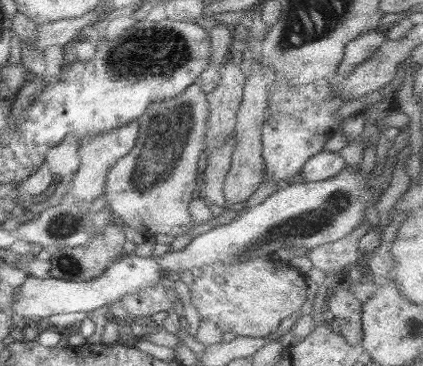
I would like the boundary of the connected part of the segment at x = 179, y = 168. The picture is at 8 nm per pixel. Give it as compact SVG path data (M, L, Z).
M196 82L181 94L153 102L138 118L139 139L131 152L119 158L105 184L106 206L127 226L150 237L174 238L191 228L189 205L197 191L196 181L207 153L207 130L210 102Z

